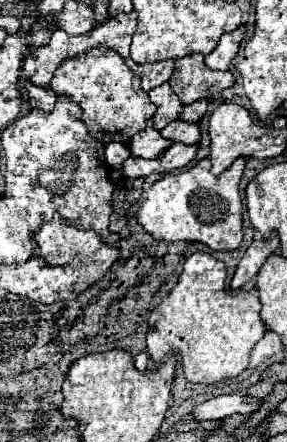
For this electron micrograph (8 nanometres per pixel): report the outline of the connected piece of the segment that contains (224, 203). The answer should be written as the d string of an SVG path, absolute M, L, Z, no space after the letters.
M202 159L196 167L182 173L164 175L156 181L144 205L138 211L138 223L154 237L164 241L196 241L214 251L234 251L242 243L242 195L240 179L246 169L246 159L234 161L222 175L210 173L210 161Z

